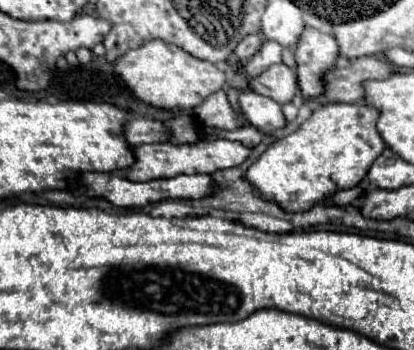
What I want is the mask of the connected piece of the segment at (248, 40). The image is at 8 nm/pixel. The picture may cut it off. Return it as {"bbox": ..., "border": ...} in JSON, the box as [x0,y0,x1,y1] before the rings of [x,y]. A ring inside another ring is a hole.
{"bbox":[235,35,261,61],"border":[[[247,35],[247,37],[243,37],[243,41],[237,45],[235,55],[237,55],[241,61],[247,61],[247,59],[251,59],[251,57],[259,51],[259,47],[261,47],[261,37],[259,37],[259,35]]]}

